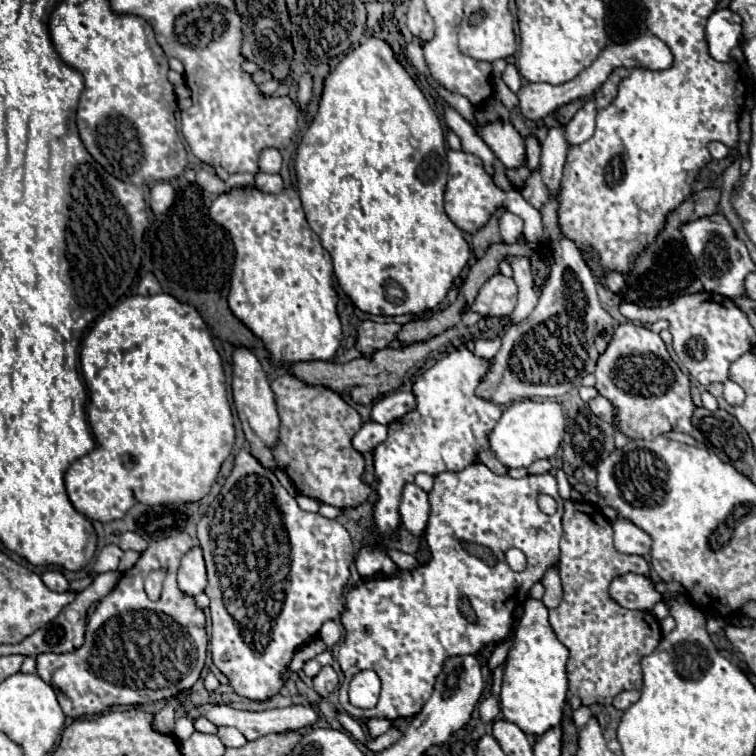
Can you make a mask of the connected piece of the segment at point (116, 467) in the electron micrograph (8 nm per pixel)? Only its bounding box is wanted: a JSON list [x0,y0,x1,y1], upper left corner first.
[66,292,235,522]

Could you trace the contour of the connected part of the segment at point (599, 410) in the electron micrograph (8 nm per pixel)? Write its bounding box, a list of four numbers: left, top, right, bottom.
[588,396,616,422]

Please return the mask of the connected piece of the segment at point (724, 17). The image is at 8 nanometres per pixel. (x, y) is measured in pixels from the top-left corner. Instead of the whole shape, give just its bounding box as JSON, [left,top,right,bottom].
[706,8,742,62]

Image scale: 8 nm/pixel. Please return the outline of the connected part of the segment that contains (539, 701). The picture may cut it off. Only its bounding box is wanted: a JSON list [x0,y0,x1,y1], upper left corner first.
[500,598,568,736]

